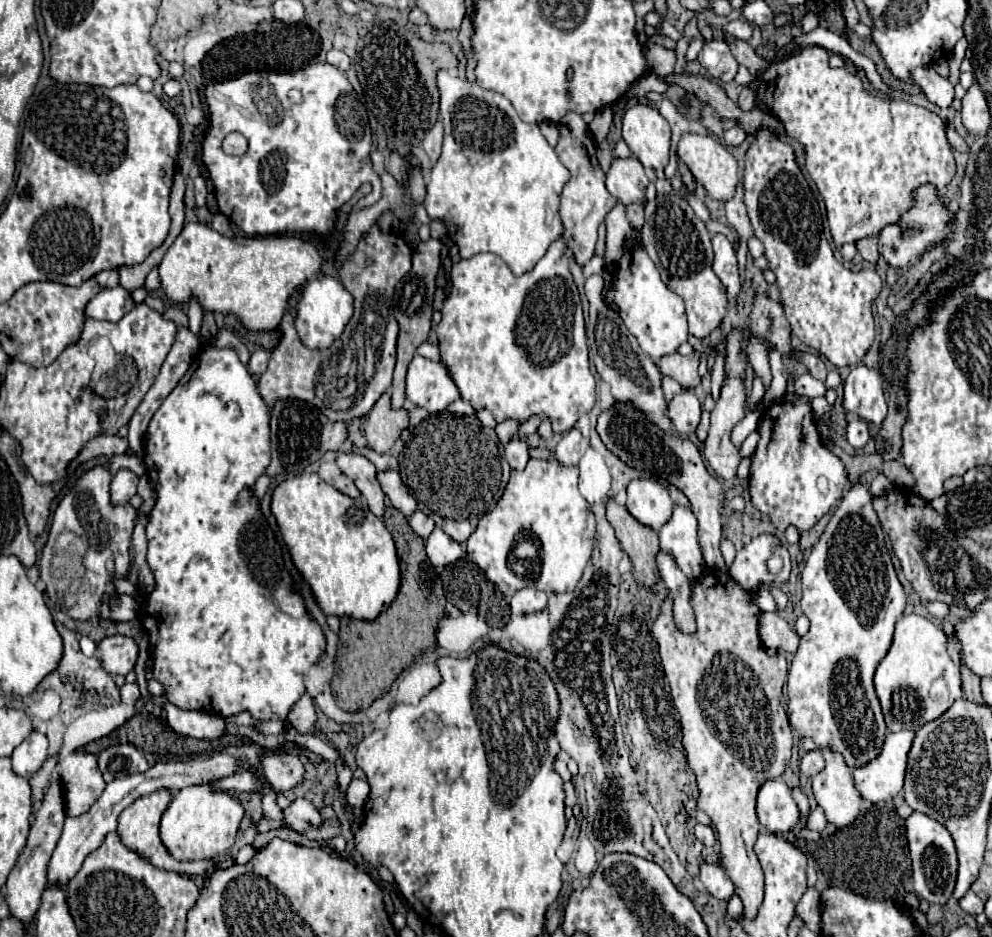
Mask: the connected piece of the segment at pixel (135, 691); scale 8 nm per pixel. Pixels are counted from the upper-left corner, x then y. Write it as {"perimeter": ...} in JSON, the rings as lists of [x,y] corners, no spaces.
{"perimeter":[[[125,683],[121,687],[121,702],[123,704],[134,704],[141,696],[138,685],[134,683]]]}

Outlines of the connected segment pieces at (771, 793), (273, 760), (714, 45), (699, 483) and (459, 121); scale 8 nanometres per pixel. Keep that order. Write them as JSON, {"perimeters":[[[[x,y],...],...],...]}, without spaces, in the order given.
{"perimeters":[[[[772,779],[762,785],[758,793],[756,811],[758,811],[758,821],[770,833],[778,835],[792,831],[800,821],[798,807],[790,795],[790,787],[780,779]]],[[[274,753],[274,755],[262,755],[260,763],[264,767],[264,773],[272,787],[276,791],[290,791],[298,783],[302,783],[302,777],[306,773],[304,763],[290,753]]],[[[706,41],[698,53],[698,61],[702,67],[706,67],[708,75],[722,79],[724,83],[732,81],[738,69],[738,63],[726,41]]],[[[616,401],[610,411],[602,411],[596,421],[596,431],[602,443],[606,445],[606,449],[614,453],[620,461],[630,465],[632,469],[638,469],[642,473],[648,473],[664,481],[666,485],[674,485],[688,497],[692,505],[692,513],[698,519],[698,539],[700,539],[708,569],[728,573],[730,569],[720,553],[722,525],[724,525],[720,509],[722,509],[724,499],[728,499],[728,489],[724,489],[720,479],[708,473],[704,459],[700,455],[700,449],[690,439],[682,439],[676,433],[662,431],[658,425],[648,421],[648,417],[628,401],[626,403]]],[[[448,71],[438,73],[438,91],[440,119],[444,121],[446,133],[442,155],[434,165],[422,205],[426,207],[430,219],[446,223],[448,235],[458,245],[462,259],[476,253],[494,253],[514,275],[524,275],[548,251],[550,243],[564,233],[558,205],[562,187],[570,179],[570,171],[560,163],[554,147],[550,147],[542,137],[538,125],[526,125],[506,97],[490,93],[478,83],[470,83]]]]}

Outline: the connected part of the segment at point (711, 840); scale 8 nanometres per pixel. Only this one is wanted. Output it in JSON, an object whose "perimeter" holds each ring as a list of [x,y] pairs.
{"perimeter":[[[696,825],[696,837],[698,837],[698,841],[702,841],[706,847],[714,847],[716,845],[716,837],[714,837],[714,831],[712,831],[712,827],[706,827],[706,825]]]}

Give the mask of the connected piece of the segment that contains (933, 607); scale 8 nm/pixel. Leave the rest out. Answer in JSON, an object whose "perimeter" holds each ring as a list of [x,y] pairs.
{"perimeter":[[[931,601],[926,608],[936,619],[945,619],[949,612],[949,606],[940,601]]]}

